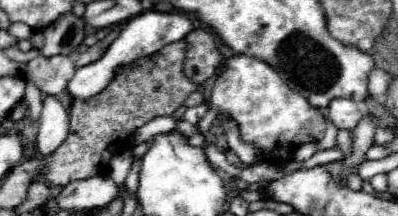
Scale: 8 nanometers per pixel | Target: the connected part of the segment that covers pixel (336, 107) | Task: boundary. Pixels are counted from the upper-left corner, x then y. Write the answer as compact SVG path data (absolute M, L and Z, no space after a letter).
M334 98L328 104L328 118L336 124L336 128L352 130L358 124L358 120L362 118L362 112L354 100Z

